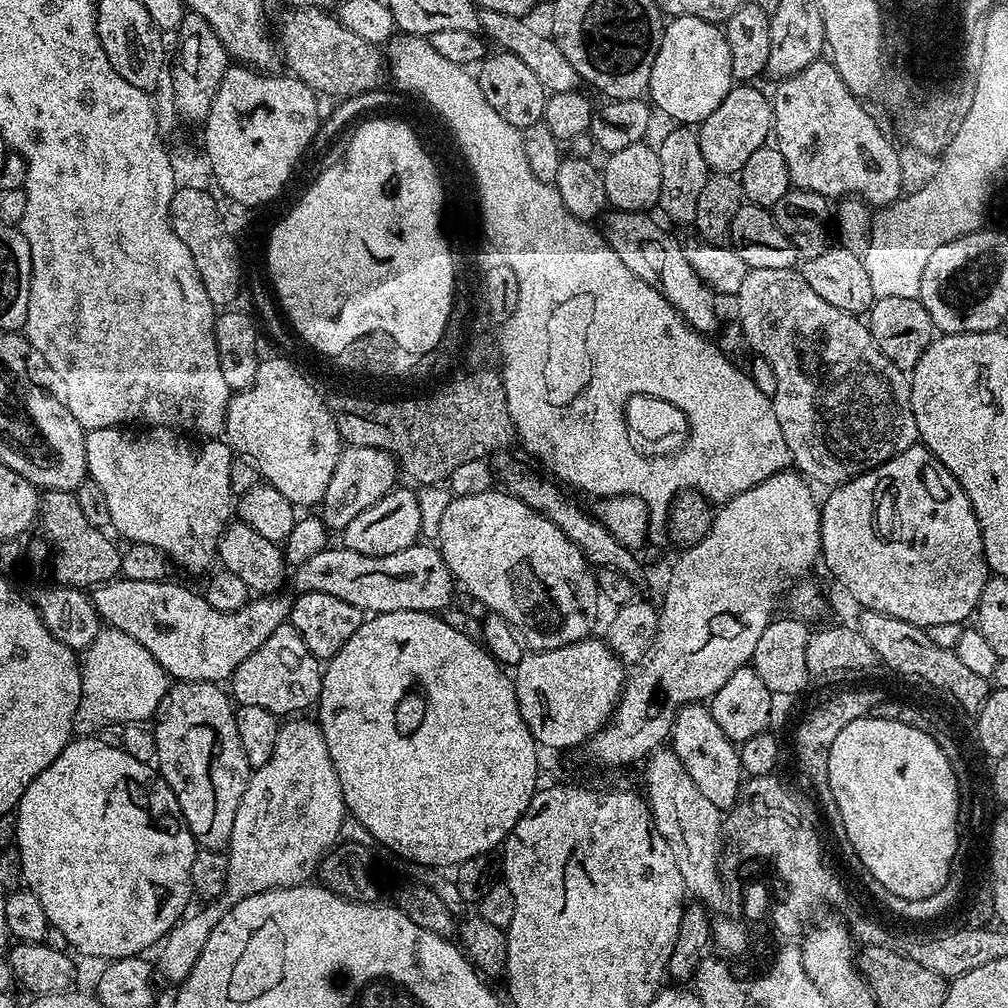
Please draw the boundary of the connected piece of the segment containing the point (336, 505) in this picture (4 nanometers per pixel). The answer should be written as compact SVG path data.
M345 447L338 458L338 466L334 466L334 475L330 478L330 486L326 486L326 494L322 501L322 519L325 529L342 530L362 510L374 506L385 494L397 487L398 465L396 459L386 450L377 448Z

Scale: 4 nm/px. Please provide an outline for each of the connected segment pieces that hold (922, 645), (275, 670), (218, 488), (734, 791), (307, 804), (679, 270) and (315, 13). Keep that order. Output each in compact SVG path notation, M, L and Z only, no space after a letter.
M864 610L859 614L861 616L858 631L866 638L866 642L870 642L870 646L874 646L876 659L881 665L893 668L900 676L913 676L916 680L925 680L926 683L949 692L966 711L972 712L971 714L979 713L990 691L989 681L974 674L974 670L968 669L953 649L934 646L927 631L916 624L902 622L881 612Z
M285 622L270 634L270 638L266 638L266 642L262 642L262 646L258 646L258 650L254 650L254 654L250 654L250 658L246 658L246 662L242 662L242 666L238 666L230 681L230 696L237 705L262 706L262 710L270 710L276 717L284 718L289 714L303 713L300 712L303 708L311 704L313 707L319 701L323 677L321 661L308 649L306 642L302 642L302 634L298 634L296 627Z
M94 428L85 435L88 476L106 494L111 527L117 528L132 544L149 544L163 552L173 565L188 572L200 572L218 556L220 537L234 516L234 497L230 490L231 447L223 439L208 438L201 448L188 444L189 437L171 428L147 430Z
M703 703L685 704L676 713L676 721L672 723L670 747L678 754L682 766L686 766L686 774L694 778L698 790L702 790L702 794L706 794L706 798L710 798L714 806L721 810L730 810L736 805L742 787L740 754L737 745L726 738L726 734L722 734L718 722L714 722L711 711Z
M292 718L281 723L270 762L249 775L246 794L242 794L242 802L238 802L234 830L226 849L228 861L232 863L232 876L226 874L224 891L232 896L232 900L242 902L254 894L275 888L292 888L296 884L309 883L317 875L320 861L340 840L340 827L346 817L342 786L338 782L334 762L330 762L330 750L326 750L326 738L319 723L315 719L300 719L304 718Z
M615 210L607 213L608 221L602 227L602 235L608 241L608 246L622 258L632 273L638 274L642 282L654 286L674 310L696 332L712 334L717 331L716 324L716 300L717 293L713 292L707 284L694 274L694 266L690 266L687 251L667 232L659 228L651 219L651 215L643 212L618 212Z
M291 8L285 9L284 14L280 18L280 26L278 30L276 29L276 36L278 39L278 46L284 61L284 58L289 66L287 68L295 77L299 78L305 85L311 88L314 92L330 97L337 98L340 100L345 100L351 98L351 96L357 96L359 94L364 94L366 92L371 92L373 90L379 89L383 83L382 80L385 76L386 78L386 62L382 60L381 52L375 45L366 42L364 38L358 36L358 34L351 33L350 30L342 26L340 20L331 13L328 13L325 9L320 8Z

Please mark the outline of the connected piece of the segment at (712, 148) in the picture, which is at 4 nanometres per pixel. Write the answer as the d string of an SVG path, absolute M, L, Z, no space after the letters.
M737 83L722 98L722 106L714 110L700 125L698 135L700 149L706 166L713 173L722 176L736 176L746 166L746 158L754 154L754 150L765 147L769 143L772 127L772 101L763 96L751 83Z

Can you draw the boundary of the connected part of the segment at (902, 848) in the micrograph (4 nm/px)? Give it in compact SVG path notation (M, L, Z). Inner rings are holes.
M871 714L862 719L850 722L846 730L838 734L834 746L830 749L829 758L829 788L833 792L834 801L841 812L842 826L845 828L845 841L852 847L854 855L860 859L859 867L868 871L874 878L880 880L882 886L888 888L891 894L909 898L932 895L937 888L942 887L951 872L952 862L955 860L955 847L960 842L961 822L959 820L960 784L957 780L958 772L953 761L942 754L938 742L934 742L931 731L923 732L914 726L903 725L897 720L885 720L883 715Z

